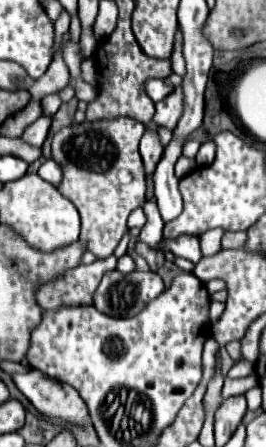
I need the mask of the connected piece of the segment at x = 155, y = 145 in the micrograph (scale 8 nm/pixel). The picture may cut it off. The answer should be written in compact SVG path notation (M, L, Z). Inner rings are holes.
M150 125L140 141L140 155L144 159L144 167L146 167L146 175L152 175L154 169L156 169L156 163L160 161L164 153L164 145L160 143L160 137L158 137L158 127L156 125Z

